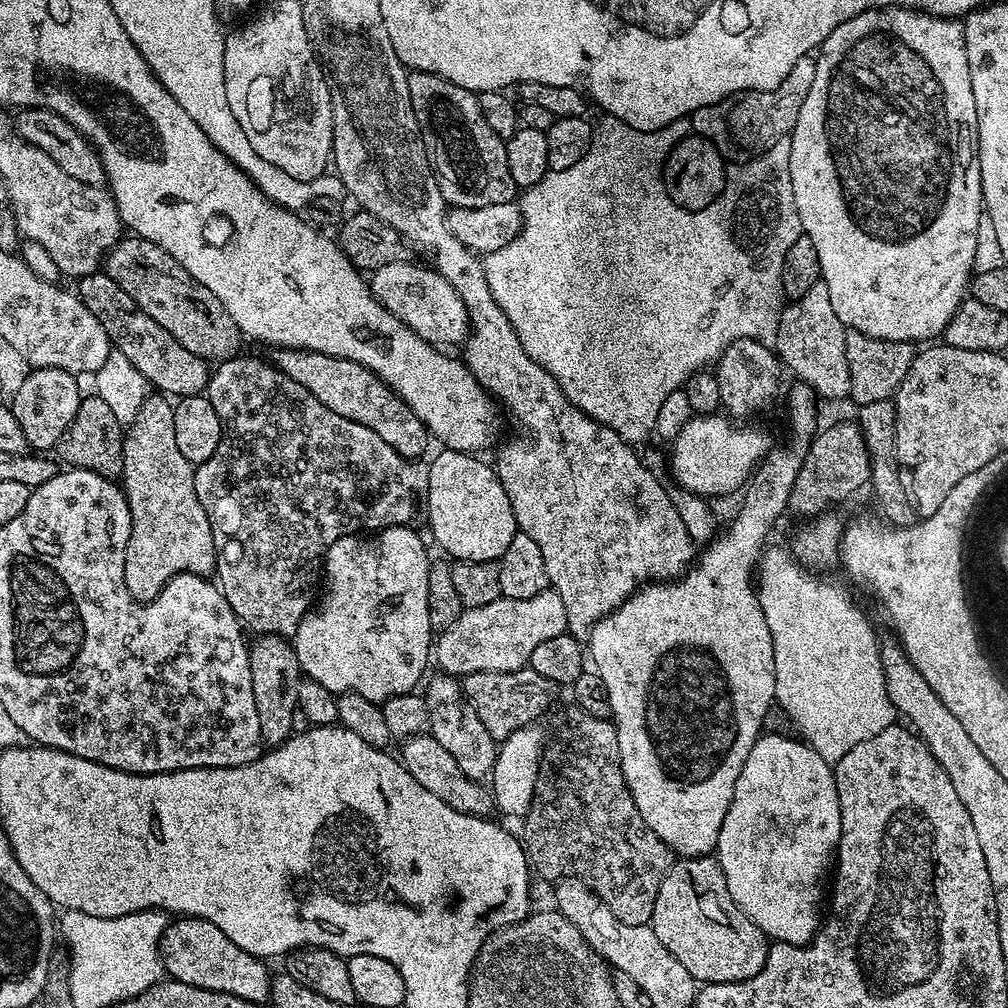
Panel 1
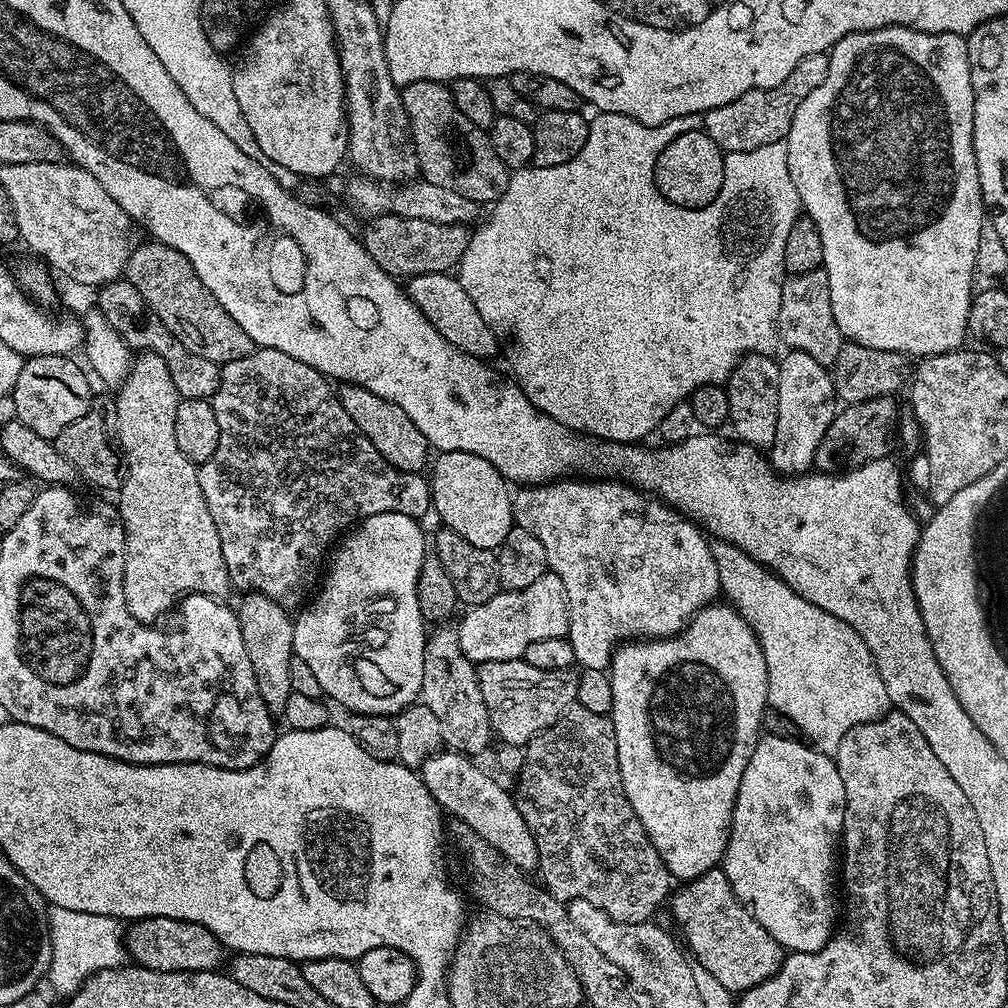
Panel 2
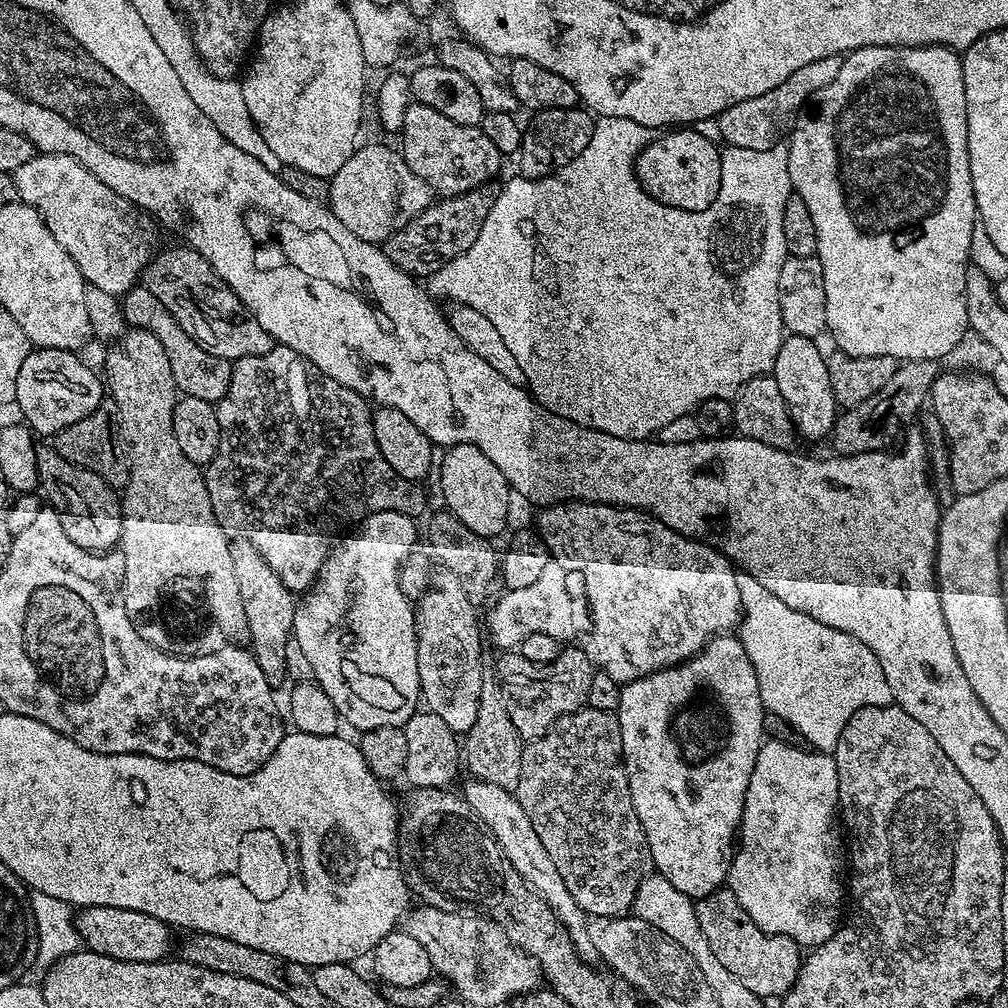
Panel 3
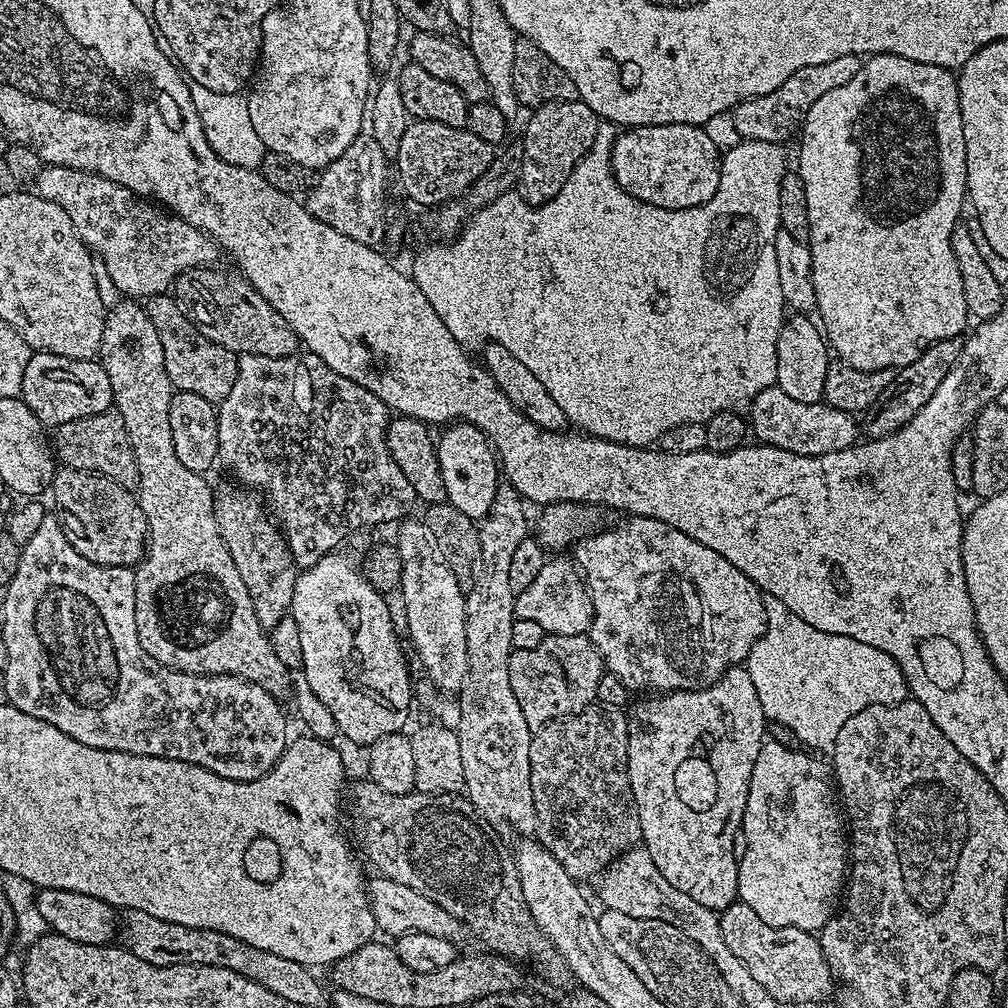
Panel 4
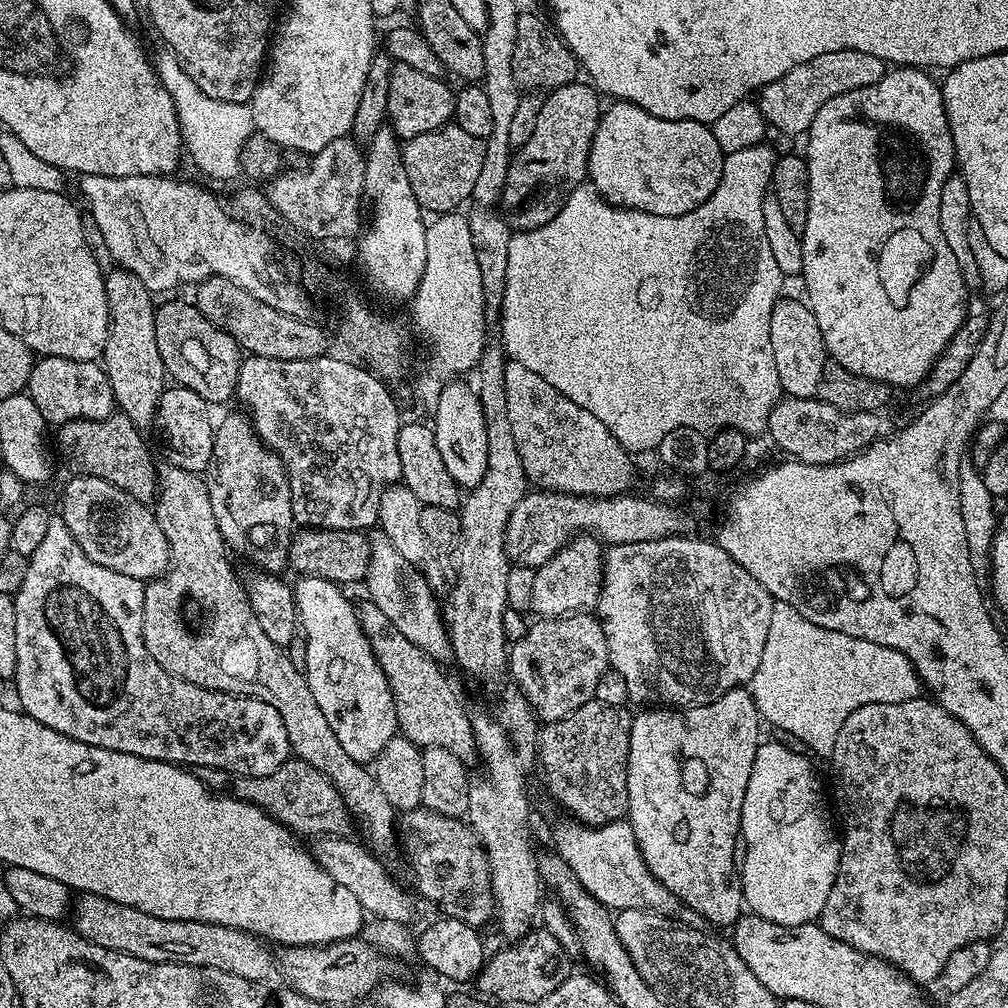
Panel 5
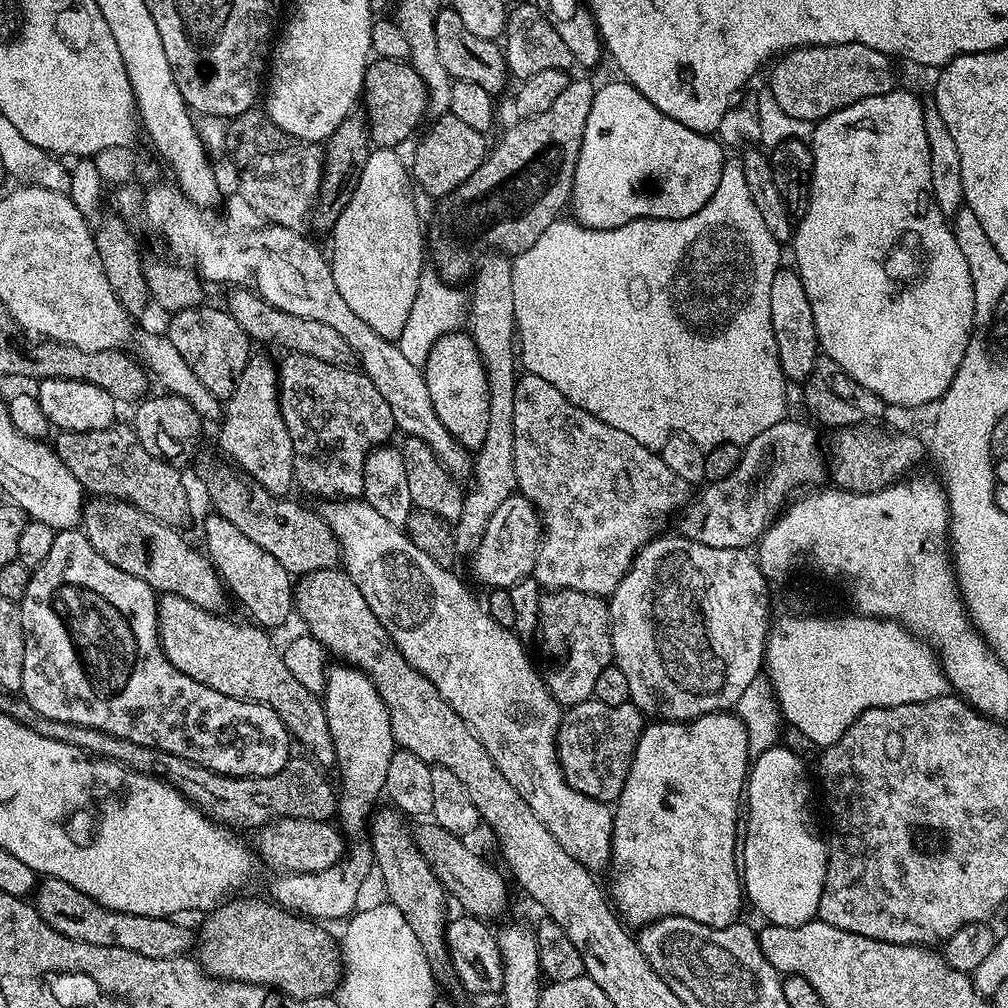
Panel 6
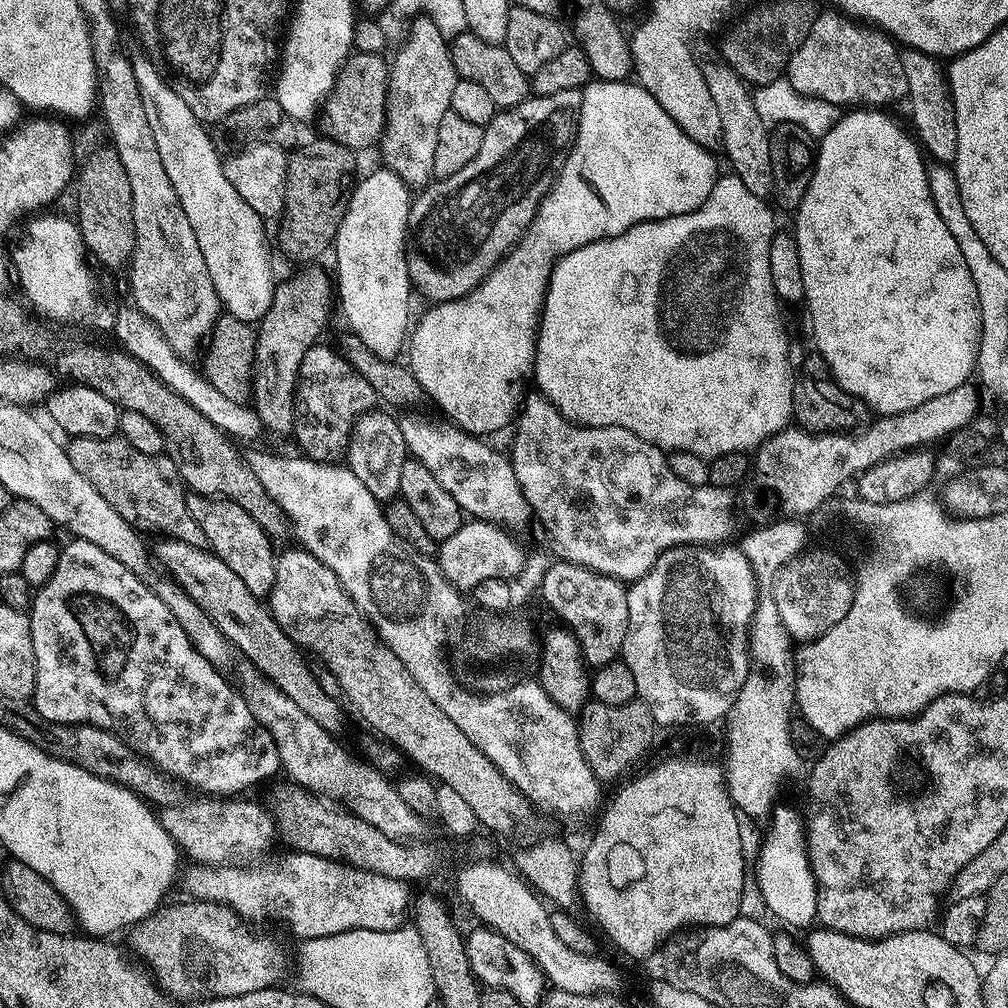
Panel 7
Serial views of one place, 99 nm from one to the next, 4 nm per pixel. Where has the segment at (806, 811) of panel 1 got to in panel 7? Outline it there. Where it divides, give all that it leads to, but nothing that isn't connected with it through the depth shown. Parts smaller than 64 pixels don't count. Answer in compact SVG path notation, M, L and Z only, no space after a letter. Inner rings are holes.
M777 803L770 812L768 822L754 861L754 883L773 917L776 915L782 923L794 928L807 929L816 920L816 875L812 873L812 862L808 857L805 821L802 816L800 820L794 809Z

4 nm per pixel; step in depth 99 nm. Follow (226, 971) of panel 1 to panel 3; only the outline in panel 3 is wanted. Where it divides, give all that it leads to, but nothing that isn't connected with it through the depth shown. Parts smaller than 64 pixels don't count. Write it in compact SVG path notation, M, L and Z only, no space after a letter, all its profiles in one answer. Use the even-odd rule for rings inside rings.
M90 906L79 909L74 916L83 947L89 952L106 954L122 962L154 962L163 960L173 951L173 929L150 914L138 910L122 910L118 906Z

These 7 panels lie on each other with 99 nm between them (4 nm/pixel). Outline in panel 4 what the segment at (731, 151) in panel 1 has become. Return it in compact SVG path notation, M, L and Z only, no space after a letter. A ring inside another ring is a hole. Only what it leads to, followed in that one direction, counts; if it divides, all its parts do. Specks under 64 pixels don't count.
M843 56L833 58L831 62L822 62L822 66L806 66L802 70L794 70L778 90L770 90L770 94L755 96L749 100L743 100L737 104L730 113L732 124L736 127L737 137L746 140L761 140L762 142L774 142L784 144L788 139L799 133L806 114L822 94L835 90L837 86L846 86L854 74L858 74L861 57Z

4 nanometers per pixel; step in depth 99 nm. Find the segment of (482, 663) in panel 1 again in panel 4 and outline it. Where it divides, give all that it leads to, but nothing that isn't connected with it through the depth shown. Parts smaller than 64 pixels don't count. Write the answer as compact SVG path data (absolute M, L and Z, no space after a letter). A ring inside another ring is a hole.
M549 559L538 578L518 593L515 619L538 622L545 634L554 636L583 636L592 627L592 597L588 595L582 573L571 559Z

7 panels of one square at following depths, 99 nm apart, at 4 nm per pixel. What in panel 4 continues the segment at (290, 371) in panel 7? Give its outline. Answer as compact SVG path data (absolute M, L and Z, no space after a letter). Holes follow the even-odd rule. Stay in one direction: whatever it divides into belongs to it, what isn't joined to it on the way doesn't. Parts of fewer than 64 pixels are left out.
M244 486L236 487L240 488L224 488L221 492L219 489L215 493L218 534L222 534L222 542L226 542L226 550L230 550L230 558L234 558L238 574L242 574L242 582L246 582L246 590L250 590L250 602L254 602L254 614L258 614L258 622L266 630L270 630L278 626L284 616L289 615L298 569L277 521L270 518L270 512L260 505L260 500L254 493L247 492Z

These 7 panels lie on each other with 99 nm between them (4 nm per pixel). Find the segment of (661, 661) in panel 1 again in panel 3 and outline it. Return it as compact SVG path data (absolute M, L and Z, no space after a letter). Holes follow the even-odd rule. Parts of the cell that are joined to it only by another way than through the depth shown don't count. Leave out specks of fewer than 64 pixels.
M785 335L778 350L778 358L771 368L771 375L776 377L778 390L788 404L788 412L796 431L808 440L820 440L829 435L836 424L838 405L834 390L830 386L830 370L825 353L820 353L817 341L811 336ZM725 634L716 636L702 651L683 664L675 664L661 672L638 678L634 682L623 685L620 689L620 705L615 712L622 730L622 750L624 751L624 769L628 775L630 798L634 806L634 814L638 814L638 822L642 822L642 830L648 835L648 849L654 861L654 868L659 875L674 886L674 890L682 890L682 894L693 898L709 896L725 887L728 879L728 868L732 865L734 841L738 836L740 819L744 813L746 786L750 786L750 774L754 774L754 762L758 762L758 750L765 743L764 716L766 709L758 690L758 674L754 674L754 666L742 646L739 635Z

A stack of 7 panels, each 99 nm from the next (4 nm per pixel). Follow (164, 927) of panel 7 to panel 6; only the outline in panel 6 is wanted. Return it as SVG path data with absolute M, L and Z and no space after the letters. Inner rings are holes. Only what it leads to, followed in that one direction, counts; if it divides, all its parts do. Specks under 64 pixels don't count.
M228 898L216 905L203 917L204 929L200 932L200 956L198 955L198 963L209 976L215 976L218 980L237 980L243 984L262 984L265 988L275 988L277 992L283 992L285 996L292 996L295 1000L305 1000L306 998L318 998L326 996L337 991L342 975L342 961L338 951L338 944L335 939L328 937L327 927L321 926L317 921L311 918L305 918L299 914L289 912L285 908L281 908L274 902L262 900L236 900L240 898Z

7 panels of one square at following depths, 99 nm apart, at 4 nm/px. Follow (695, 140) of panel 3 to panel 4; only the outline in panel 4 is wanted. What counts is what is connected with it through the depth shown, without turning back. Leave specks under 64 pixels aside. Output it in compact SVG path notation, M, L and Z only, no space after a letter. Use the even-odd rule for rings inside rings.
M647 124L621 131L612 143L612 173L618 186L642 202L670 210L697 208L710 202L714 190L718 190L722 152L704 131L698 124Z

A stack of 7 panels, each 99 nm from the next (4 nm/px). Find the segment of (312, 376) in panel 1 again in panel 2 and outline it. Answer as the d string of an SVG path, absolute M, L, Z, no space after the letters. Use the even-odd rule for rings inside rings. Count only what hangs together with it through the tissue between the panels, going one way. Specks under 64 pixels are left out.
M341 383L338 395L346 414L350 414L358 430L362 430L362 434L366 434L370 442L374 442L374 450L378 450L378 454L382 454L382 458L386 458L390 466L403 472L418 473L423 473L429 467L428 439L424 437L422 430L418 430L418 426L414 426L414 422L410 422L410 417L406 414L406 410L402 410L402 406L386 402L386 398L378 398L378 394L370 394L370 390L357 384Z

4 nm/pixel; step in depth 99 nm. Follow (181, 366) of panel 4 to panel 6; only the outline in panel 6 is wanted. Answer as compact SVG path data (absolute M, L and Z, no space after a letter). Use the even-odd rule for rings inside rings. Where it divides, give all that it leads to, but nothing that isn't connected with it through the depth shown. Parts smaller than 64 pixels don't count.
M223 307L184 308L171 317L172 320L166 328L170 342L174 342L178 354L182 354L186 366L194 370L198 382L210 390L218 398L227 398L232 395L238 374L246 366L248 357L253 355L254 344L248 339L246 330L234 322L234 318Z

